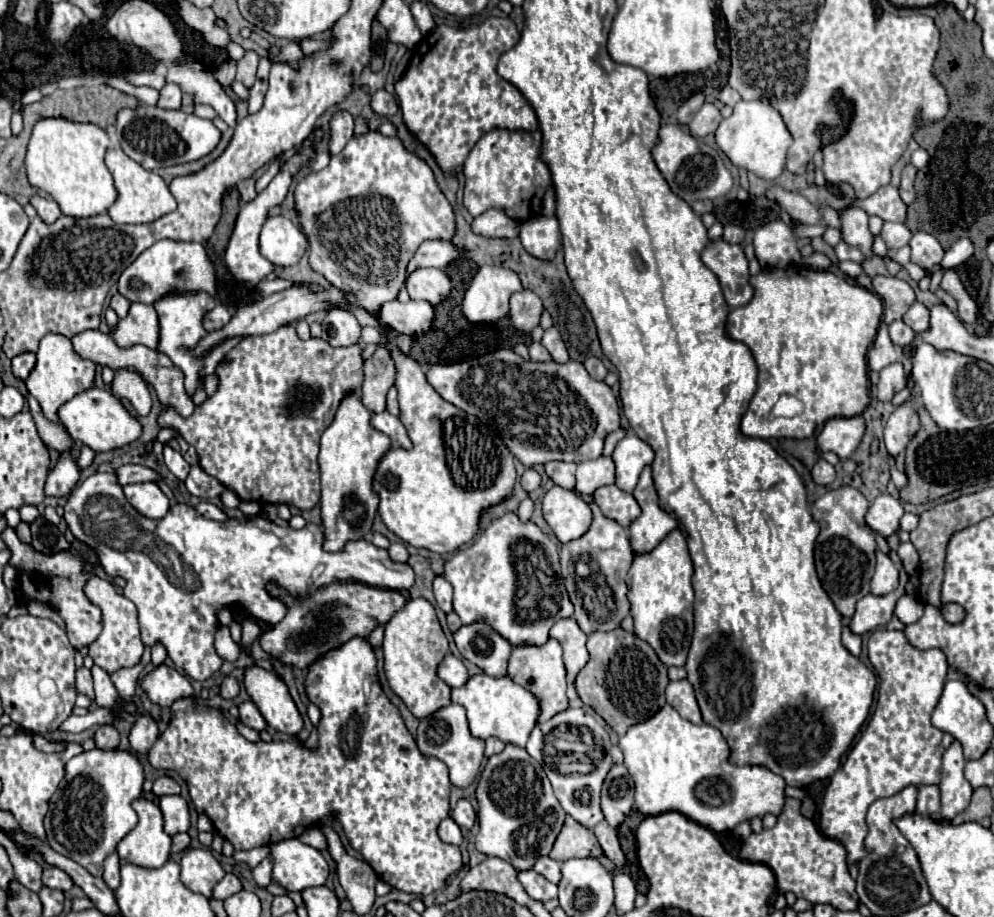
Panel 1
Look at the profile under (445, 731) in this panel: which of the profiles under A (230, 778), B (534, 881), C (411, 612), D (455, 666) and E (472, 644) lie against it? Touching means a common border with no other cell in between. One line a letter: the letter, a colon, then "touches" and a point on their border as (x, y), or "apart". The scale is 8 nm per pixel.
A: touches (435, 757)
B: apart
C: touches (435, 710)
D: apart
E: apart

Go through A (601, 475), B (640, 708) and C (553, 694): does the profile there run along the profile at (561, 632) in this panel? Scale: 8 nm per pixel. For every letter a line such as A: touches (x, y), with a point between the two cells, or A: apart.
A: apart
B: touches (587, 660)
C: touches (562, 656)

